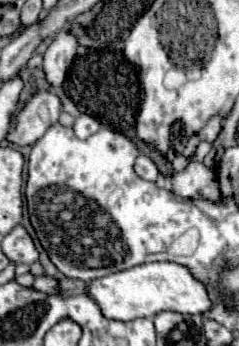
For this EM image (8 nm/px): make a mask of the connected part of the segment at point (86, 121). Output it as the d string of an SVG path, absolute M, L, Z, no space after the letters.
M82 115L82 117L74 123L74 133L76 133L80 139L90 137L90 135L96 133L98 129L100 129L100 123L98 123L94 117L90 117L90 115Z

